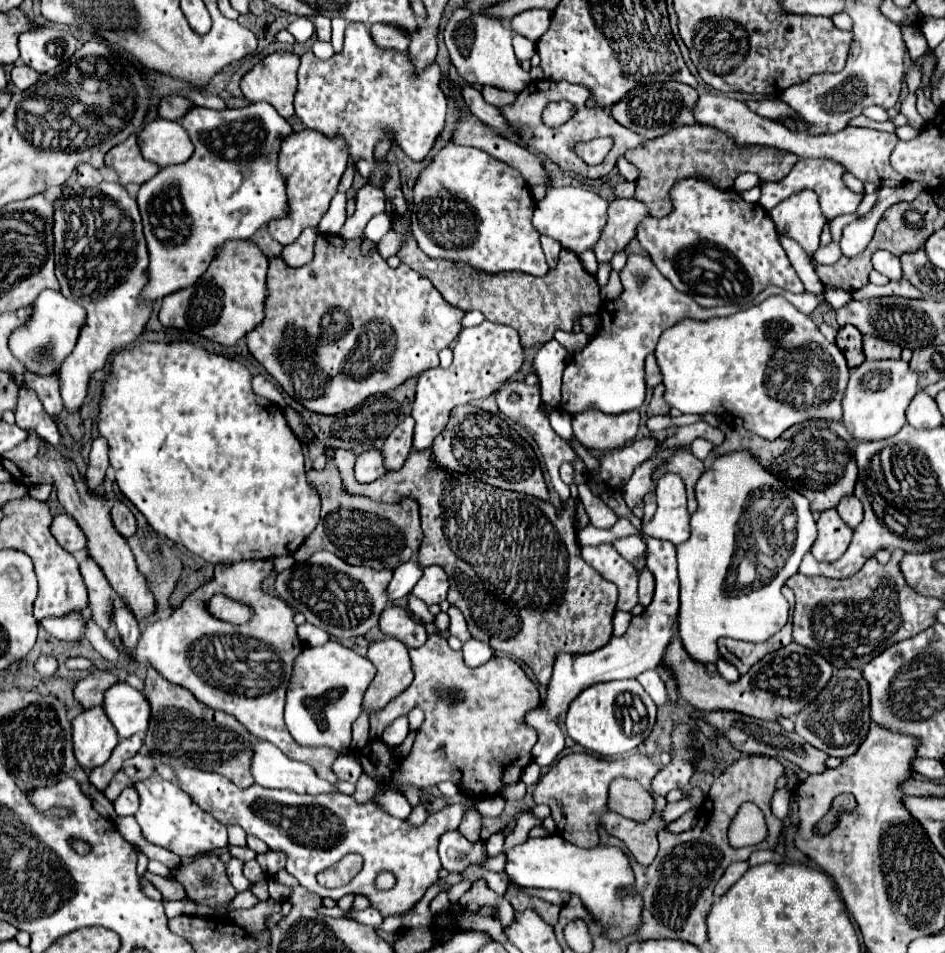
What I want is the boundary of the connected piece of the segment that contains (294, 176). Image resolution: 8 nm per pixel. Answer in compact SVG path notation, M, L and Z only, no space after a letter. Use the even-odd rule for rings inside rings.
M301 130L281 138L277 166L285 180L289 212L281 218L273 218L267 222L267 230L273 240L277 240L281 246L287 246L295 242L305 228L319 226L331 198L337 194L337 184L347 168L347 160L349 156L345 156L345 144L341 144L341 140L329 140L327 136L321 136L321 132Z

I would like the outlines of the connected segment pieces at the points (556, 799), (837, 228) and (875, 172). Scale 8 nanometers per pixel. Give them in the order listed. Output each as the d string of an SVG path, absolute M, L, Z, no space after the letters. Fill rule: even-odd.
M567 754L561 760L557 760L539 778L539 782L535 784L535 790L533 790L533 800L535 800L535 804L547 804L551 808L551 818L557 822L559 832L565 840L569 840L581 848L593 848L593 844L599 842L598 829L602 827L610 835L617 837L626 846L629 846L631 854L635 856L635 860L639 864L649 866L655 860L657 850L659 850L657 832L667 826L665 820L661 818L661 812L663 812L667 800L651 791L651 780L657 772L659 772L659 766L653 764L643 754L633 754L633 756L627 756L625 760L601 760L591 754ZM619 776L633 778L645 790L649 790L652 797L655 798L655 820L654 813L648 820L637 822L607 810L609 784Z
M856 212L838 216L830 222L830 231L832 240L839 242L843 228L856 220L858 215Z
M701 94L697 104L695 104L695 122L701 124L711 124L715 128L721 128L725 132L731 132L731 136L737 140L737 144L767 144L779 150L787 150L797 154L799 158L831 158L837 160L839 164L845 164L847 172L851 172L855 178L863 180L863 182L873 182L877 188L883 186L897 186L897 184L905 184L905 178L897 172L893 172L891 164L889 164L889 154L895 148L895 144L899 142L895 132L883 132L883 130L873 130L873 128L855 128L849 126L845 128L845 132L837 132L837 134L825 134L825 136L809 136L807 132L799 130L799 132L791 132L787 130L783 124L757 116L755 112L751 112L743 102L739 100L731 100L719 94Z

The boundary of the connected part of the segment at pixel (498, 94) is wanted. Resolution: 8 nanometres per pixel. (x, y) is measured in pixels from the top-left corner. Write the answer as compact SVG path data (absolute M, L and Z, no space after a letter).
M483 86L483 88L481 88L481 94L483 94L483 100L485 100L487 104L493 104L493 106L497 106L497 108L503 108L503 106L511 104L511 102L517 98L517 94L501 92L501 90L487 88L487 86Z

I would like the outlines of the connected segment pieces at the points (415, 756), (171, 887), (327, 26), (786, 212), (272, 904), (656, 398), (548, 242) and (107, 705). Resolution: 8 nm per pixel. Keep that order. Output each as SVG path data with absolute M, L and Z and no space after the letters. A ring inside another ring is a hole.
M431 634L423 646L411 648L409 656L415 674L409 688L405 688L399 696L395 696L381 712L369 716L369 737L377 738L382 736L383 728L391 720L407 714L411 708L417 706L425 712L425 720L415 738L415 744L409 756L405 758L401 770L395 775L394 783L398 786L395 790L403 795L407 784L415 784L417 788L427 790L443 780L453 780L463 792L473 792L475 798L485 798L497 796L505 786L515 784L521 778L523 768L531 762L531 748L538 740L533 728L523 724L523 716L525 712L541 703L537 686L525 676L523 668L507 656L495 656L493 660L481 664L479 668L469 668L463 664L461 652L451 650L445 636L441 634Z
M145 872L143 876L157 886L157 890L163 894L165 900L183 900L183 898L187 898L187 892L185 892L185 888L183 888L181 882L171 880L171 878L167 878L167 876L151 874L151 872Z
M317 15L314 17L315 31L318 40L328 42L331 40L331 20L323 15Z
M799 192L789 200L783 200L769 216L775 222L779 236L787 236L795 240L809 256L819 248L819 236L825 226L825 218L821 216L817 196L813 192Z
M269 898L269 900L263 900L259 904L255 904L253 908L249 910L233 910L229 916L233 918L235 924L239 924L241 928L245 928L247 932L261 932L261 928L265 928L265 918L273 912L279 912L281 910L281 902Z
M663 384L655 386L653 390L653 398L647 406L647 416L657 416L657 414L669 414L669 406L663 402Z
M541 236L541 248L547 256L547 264L549 268L555 268L557 266L557 256L561 252L561 244L557 244L553 238L547 238L547 236Z
M117 682L113 684L113 688L105 690L103 708L119 738L147 730L151 708L145 696L139 690L131 688L127 682Z

